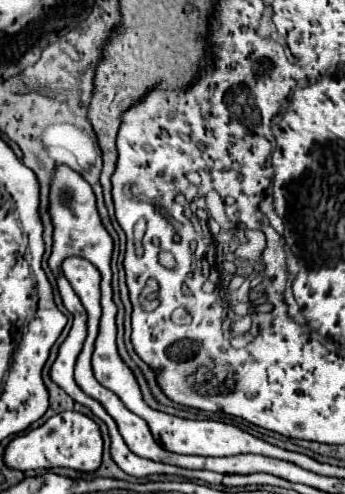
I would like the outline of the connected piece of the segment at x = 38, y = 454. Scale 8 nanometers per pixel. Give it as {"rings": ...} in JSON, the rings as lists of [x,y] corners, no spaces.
{"rings":[[[60,412],[42,426],[10,440],[4,450],[4,462],[12,470],[70,468],[76,472],[94,472],[102,462],[102,436],[98,424],[80,412]]]}

